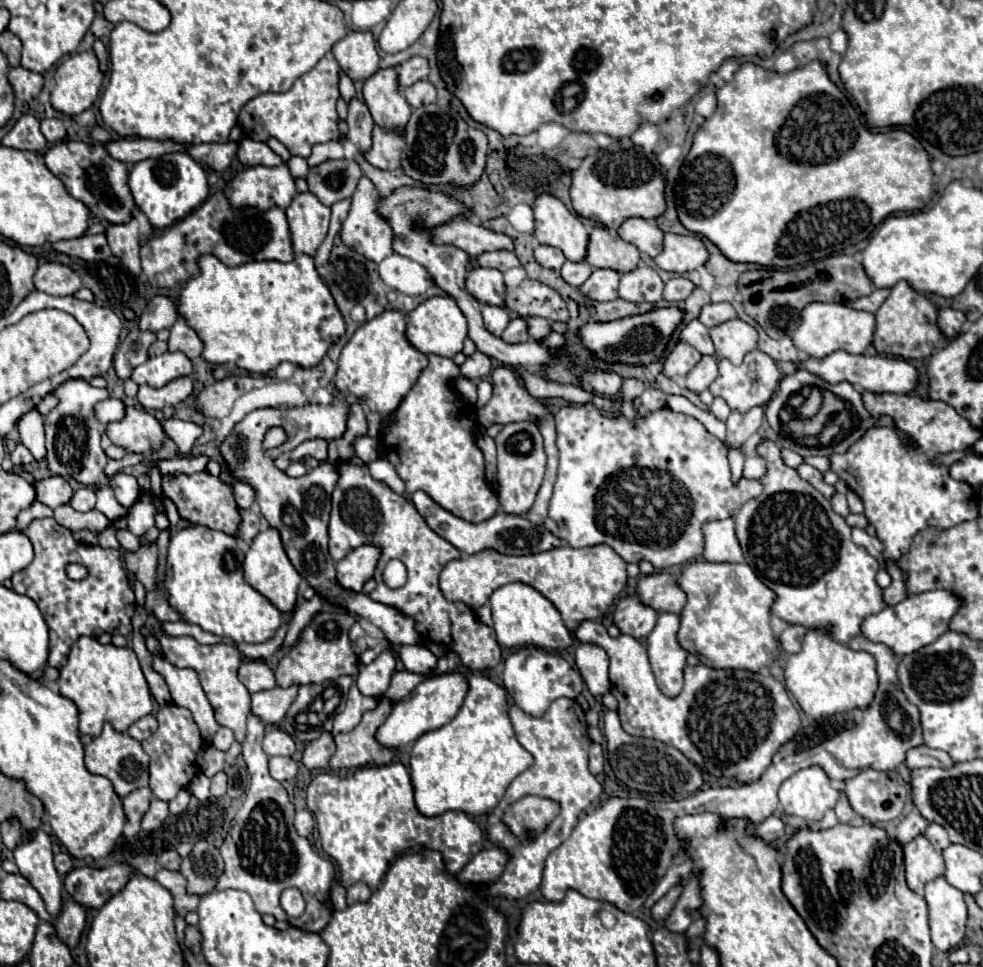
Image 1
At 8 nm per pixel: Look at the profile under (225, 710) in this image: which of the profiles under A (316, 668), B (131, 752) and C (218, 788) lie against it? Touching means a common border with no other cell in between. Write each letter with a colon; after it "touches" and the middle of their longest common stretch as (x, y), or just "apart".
A: apart
B: apart
C: apart

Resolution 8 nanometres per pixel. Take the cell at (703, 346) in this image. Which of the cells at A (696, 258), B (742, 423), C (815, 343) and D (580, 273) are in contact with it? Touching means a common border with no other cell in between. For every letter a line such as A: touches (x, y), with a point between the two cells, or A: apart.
A: apart
B: apart
C: apart
D: apart

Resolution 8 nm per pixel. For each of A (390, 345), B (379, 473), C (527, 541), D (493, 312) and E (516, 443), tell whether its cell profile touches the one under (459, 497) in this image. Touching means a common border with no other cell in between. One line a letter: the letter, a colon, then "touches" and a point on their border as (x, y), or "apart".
A: touches (401, 400)
B: touches (397, 473)
C: touches (449, 510)
D: apart
E: touches (499, 501)

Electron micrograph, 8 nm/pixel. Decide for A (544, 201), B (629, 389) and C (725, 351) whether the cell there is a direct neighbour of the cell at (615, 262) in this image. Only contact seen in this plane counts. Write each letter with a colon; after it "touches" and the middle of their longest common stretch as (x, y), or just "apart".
A: touches (586, 245)
B: apart
C: apart

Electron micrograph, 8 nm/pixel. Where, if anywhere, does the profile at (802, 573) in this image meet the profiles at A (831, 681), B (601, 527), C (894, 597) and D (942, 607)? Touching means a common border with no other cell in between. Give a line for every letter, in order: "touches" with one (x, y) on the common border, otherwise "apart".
A: touches (830, 634)
B: touches (753, 498)
C: touches (883, 598)
D: touches (869, 616)

